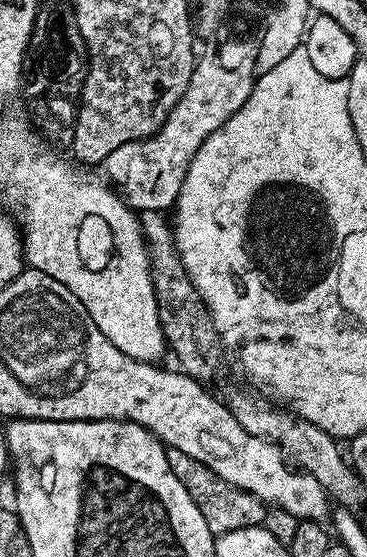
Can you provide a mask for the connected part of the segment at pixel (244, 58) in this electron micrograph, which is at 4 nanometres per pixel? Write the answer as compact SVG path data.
M243 36L215 46L196 61L186 94L173 112L169 112L159 132L121 144L121 148L113 148L113 152L105 156L101 170L108 174L110 185L132 210L167 212L172 209L197 148L201 148L206 138L221 128L229 116L236 114L245 100L249 100L257 77L257 56L258 45L247 44Z

